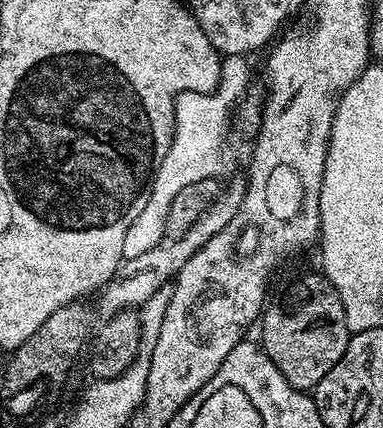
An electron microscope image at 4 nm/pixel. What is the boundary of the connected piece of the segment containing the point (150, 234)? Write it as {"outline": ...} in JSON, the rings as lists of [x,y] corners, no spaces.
{"outline":[[[224,55],[221,63],[222,77],[213,92],[181,90],[175,98],[173,143],[150,184],[143,210],[132,221],[132,226],[128,227],[122,252],[125,260],[142,255],[165,240],[168,210],[180,191],[206,178],[221,178],[229,171],[234,153],[228,139],[228,113],[231,114],[243,98],[242,93],[250,79],[248,62],[247,56]]]}

